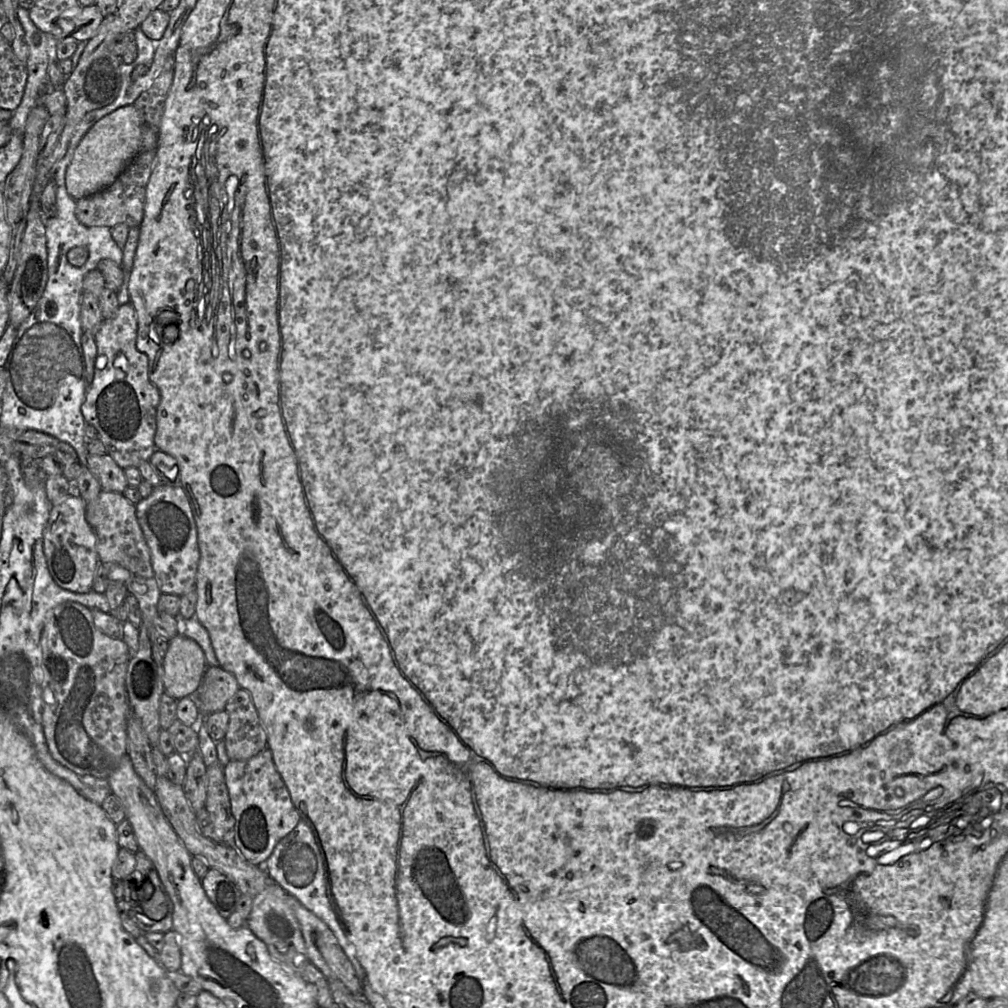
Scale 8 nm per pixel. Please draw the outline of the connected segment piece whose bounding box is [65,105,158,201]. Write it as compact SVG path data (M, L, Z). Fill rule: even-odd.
M134 106L121 107L99 120L82 138L66 171L68 194L78 201L110 186L124 168L141 152L156 149L158 133L144 120L141 112Z

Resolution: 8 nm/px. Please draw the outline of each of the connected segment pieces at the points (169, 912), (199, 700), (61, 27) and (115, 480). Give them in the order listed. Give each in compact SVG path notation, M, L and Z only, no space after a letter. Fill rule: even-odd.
M142 851L136 853L134 871L123 880L124 900L130 904L130 917L143 933L172 931L173 903L151 859Z
M207 666L193 698L200 713L208 716L225 710L239 689L240 685L232 673L220 666Z
M96 5L78 6L65 11L57 20L57 28L50 34L58 41L72 37L77 42L88 42L96 35L103 19Z
M88 454L86 460L88 469L99 480L102 490L121 494L124 492L128 486L124 469L118 466L111 456Z

